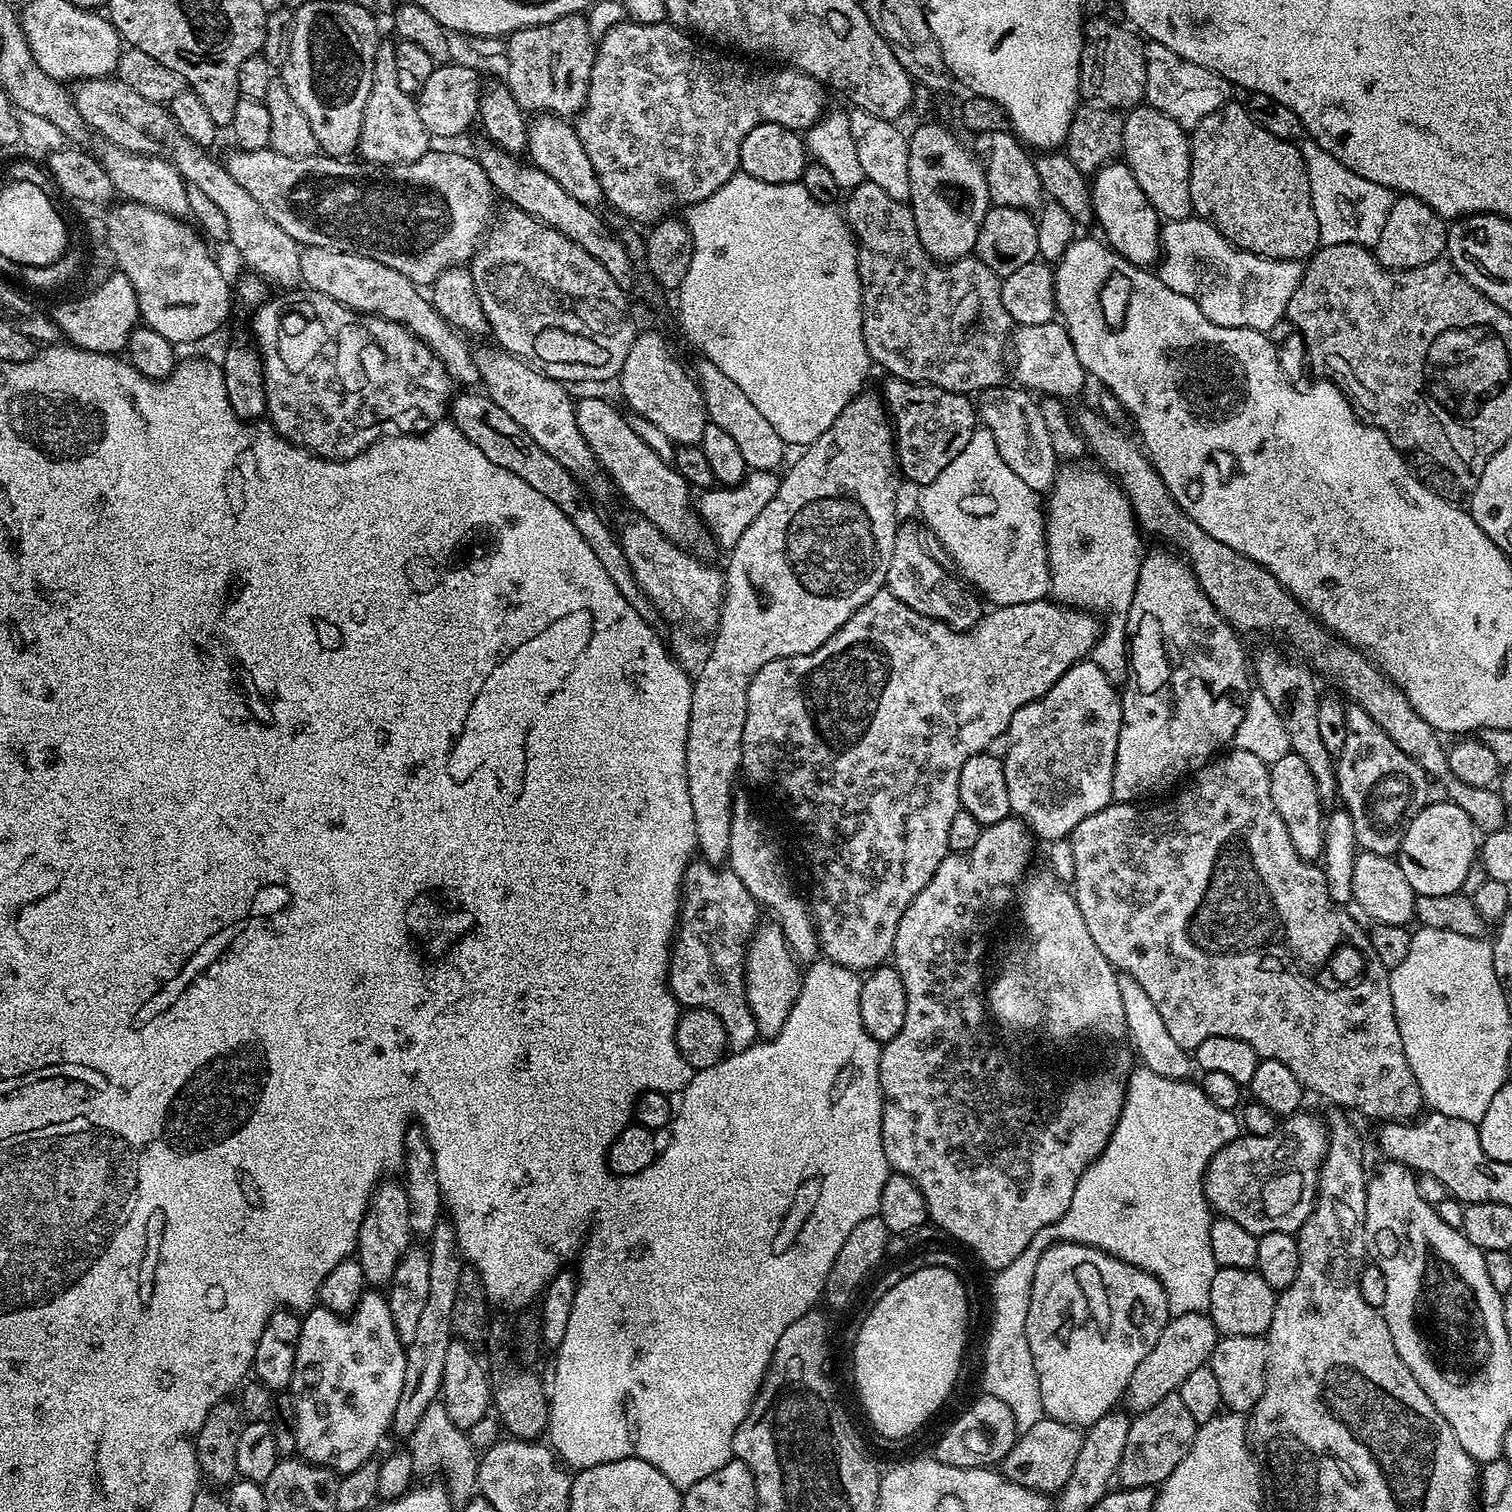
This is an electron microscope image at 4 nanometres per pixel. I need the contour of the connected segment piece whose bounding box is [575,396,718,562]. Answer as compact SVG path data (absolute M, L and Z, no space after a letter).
M584 396L575 401L575 406L576 425L582 438L586 438L590 450L612 479L613 489L621 492L625 502L633 508L631 511L649 520L665 540L705 562L711 561L712 551L717 551L718 545L694 511L694 496L682 474L669 461L658 458L651 446L630 430L628 416L616 412L610 401L600 396Z

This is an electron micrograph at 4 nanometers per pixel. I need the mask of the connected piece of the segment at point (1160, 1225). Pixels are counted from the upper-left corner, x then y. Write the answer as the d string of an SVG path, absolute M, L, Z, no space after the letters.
M1136 1066L1126 1076L1122 1114L1100 1157L1078 1178L1074 1198L1070 1198L1070 1210L1066 1210L1058 1222L1038 1230L1038 1234L1030 1238L1030 1246L1026 1246L1008 1268L1001 1268L993 1275L996 1277L992 1280L992 1325L988 1328L988 1345L984 1348L983 1391L1010 1406L1017 1429L1029 1428L1045 1419L1042 1390L1038 1390L1038 1378L1030 1358L1030 1342L1026 1342L1026 1310L1030 1310L1034 1266L1038 1266L1038 1258L1042 1258L1050 1245L1085 1244L1146 1270L1151 1276L1156 1276L1166 1290L1168 1310L1172 1316L1187 1312L1207 1313L1210 1282L1214 1282L1217 1266L1214 1250L1210 1250L1210 1226L1214 1213L1204 1196L1204 1175L1214 1154L1241 1135L1242 1124L1236 1112L1214 1106L1199 1083L1188 1083L1187 1079L1171 1080L1149 1068Z

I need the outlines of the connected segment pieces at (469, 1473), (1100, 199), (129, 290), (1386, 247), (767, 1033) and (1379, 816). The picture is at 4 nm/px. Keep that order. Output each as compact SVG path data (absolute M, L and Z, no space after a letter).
M434 1402L426 1406L426 1414L422 1414L421 1421L407 1437L406 1448L412 1454L412 1461L416 1472L441 1472L442 1483L452 1497L453 1505L463 1506L472 1499L477 1491L476 1465L478 1463L478 1452L472 1449L468 1441L469 1433L460 1429L450 1420L443 1403Z
M1107 162L1097 169L1091 177L1092 215L1095 223L1100 223L1104 231L1103 239L1113 252L1129 260L1131 264L1152 266L1157 263L1161 255L1160 229L1162 217L1155 208L1149 204L1142 186L1134 178L1127 163Z
M116 270L106 278L94 290L85 291L85 296L80 296L77 300L68 300L65 304L60 304L54 311L54 319L57 328L60 329L63 337L69 340L69 345L83 349L85 352L107 352L109 354L120 354L127 349L130 334L138 326L140 320L140 307L134 286L126 274Z
M1403 194L1393 199L1390 210L1386 214L1386 226L1382 226L1382 234L1374 246L1376 260L1384 268L1406 270L1426 266L1430 262L1441 259L1448 247L1448 224L1426 202L1413 196Z
M775 922L761 923L757 927L756 933L753 934L751 942L748 944L748 957L744 959L744 985L746 986L746 998L750 1010L754 1014L756 1031L761 1037L771 1038L779 1034L794 1002L800 993L800 982L802 979L802 968L799 968L798 957L792 951L792 947L786 942L782 934L780 925Z
M1349 707L1346 726L1346 746L1342 746L1335 761L1339 803L1344 803L1341 804L1343 811L1350 814L1357 845L1363 851L1395 857L1408 824L1429 804L1427 786L1430 777L1414 758L1402 754L1402 750L1394 746L1382 726L1378 726L1366 710Z

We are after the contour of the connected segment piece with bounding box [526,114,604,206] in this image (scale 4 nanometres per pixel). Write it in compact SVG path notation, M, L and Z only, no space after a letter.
M540 114L535 118L536 121L532 120L528 124L527 159L535 167L550 174L550 178L554 178L554 181L567 193L572 194L578 202L589 206L601 203L604 191L594 174L594 166L590 166L590 158L586 158L586 150L582 150L582 142L575 127L567 119L551 114Z

